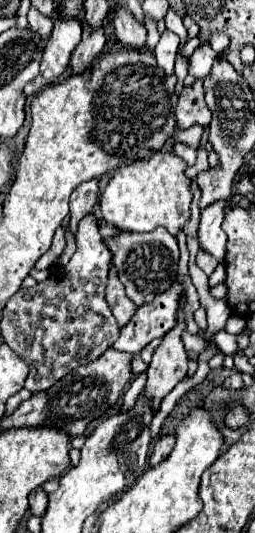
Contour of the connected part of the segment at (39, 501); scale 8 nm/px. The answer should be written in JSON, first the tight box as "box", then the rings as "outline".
{"box":[29,487,47,517],"outline":[[[41,487],[37,489],[37,493],[35,491],[29,493],[29,509],[33,515],[39,515],[39,517],[47,511],[47,493]]]}

